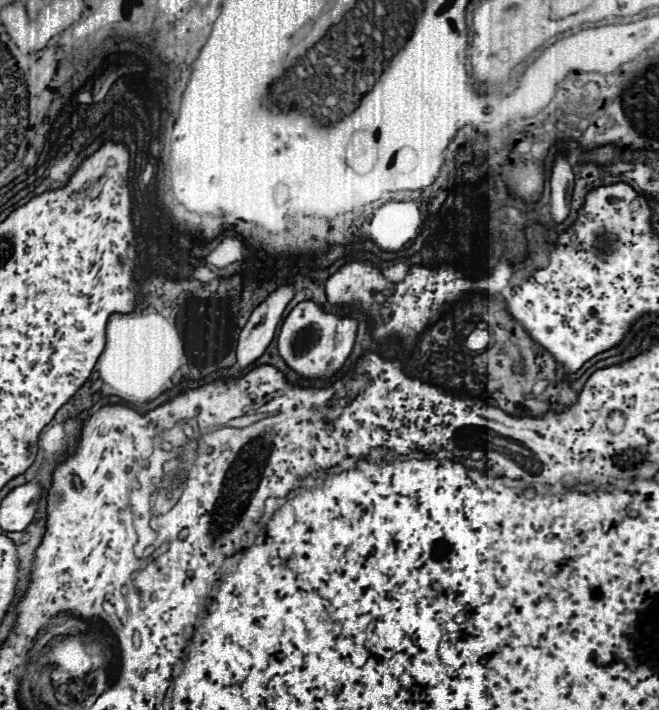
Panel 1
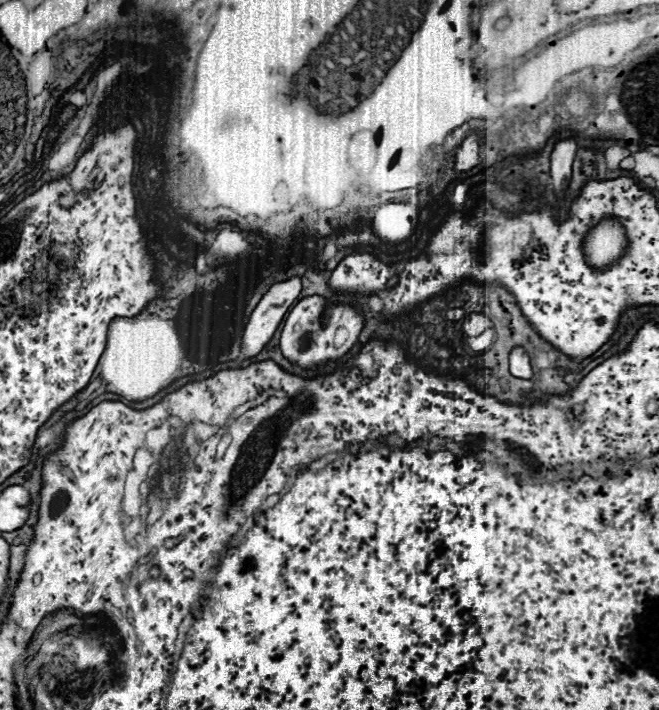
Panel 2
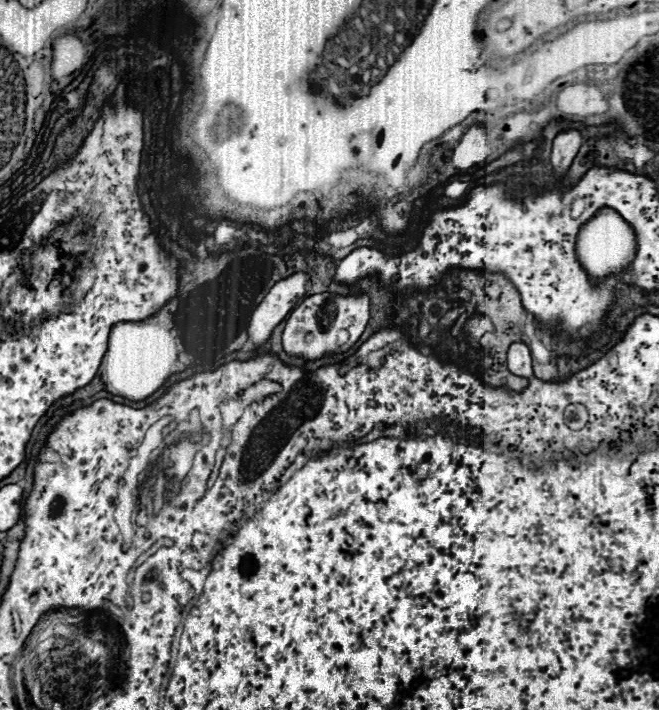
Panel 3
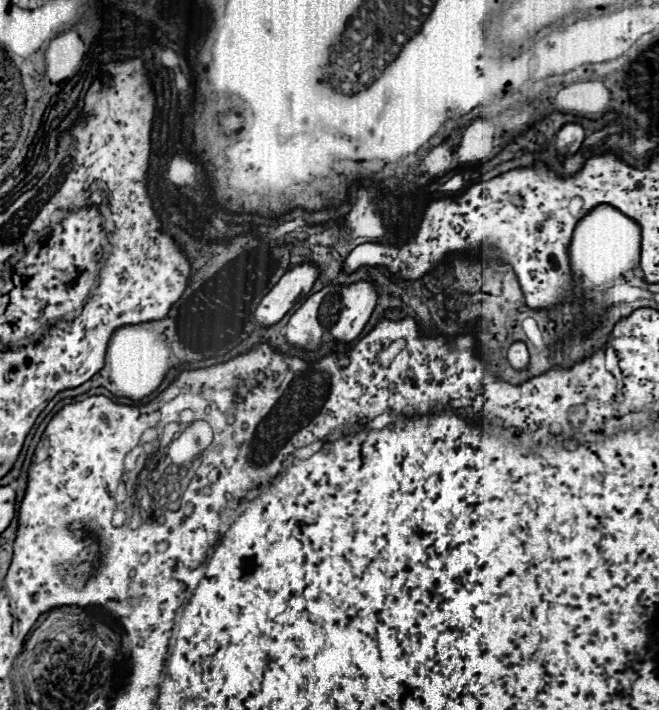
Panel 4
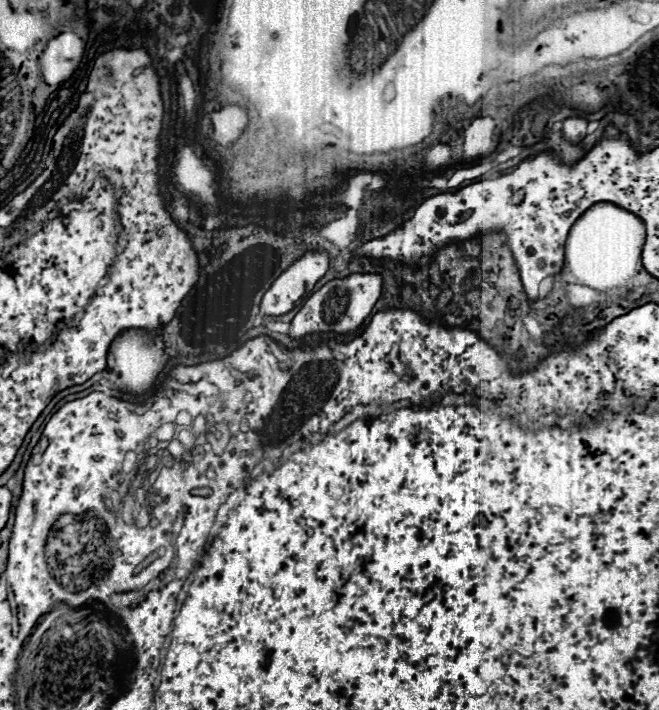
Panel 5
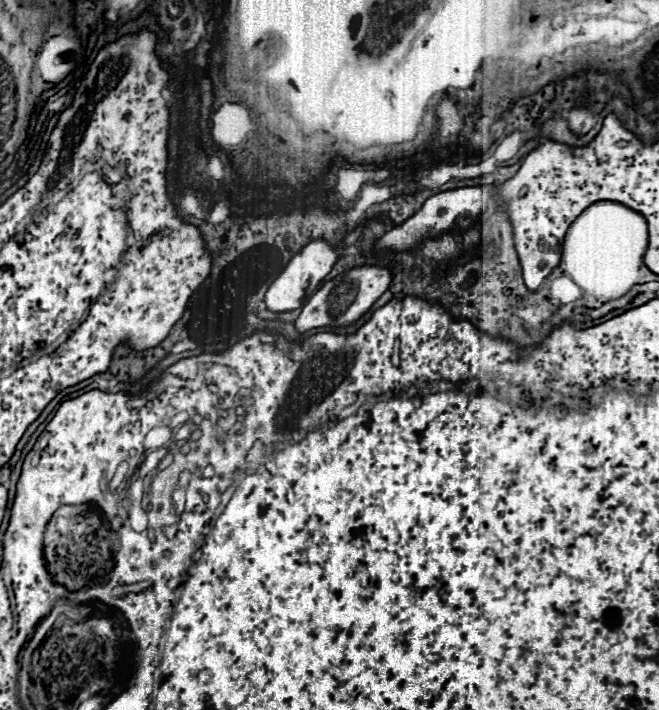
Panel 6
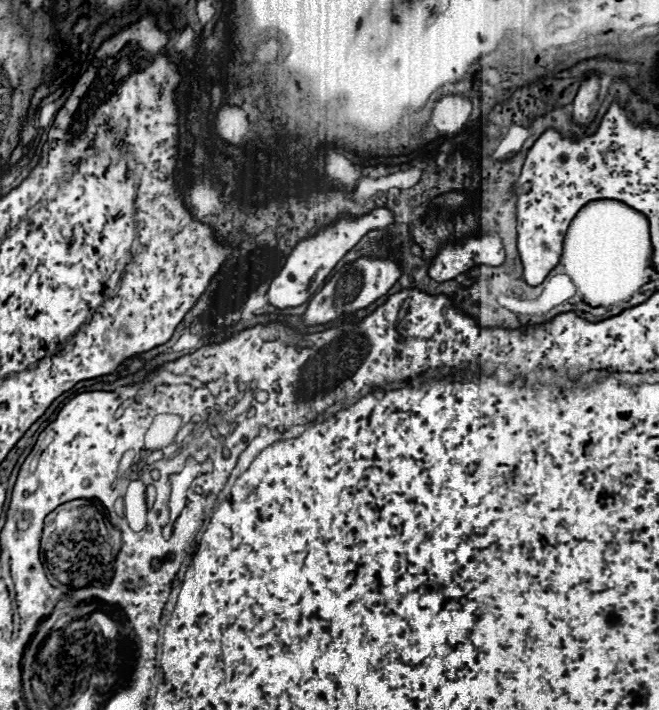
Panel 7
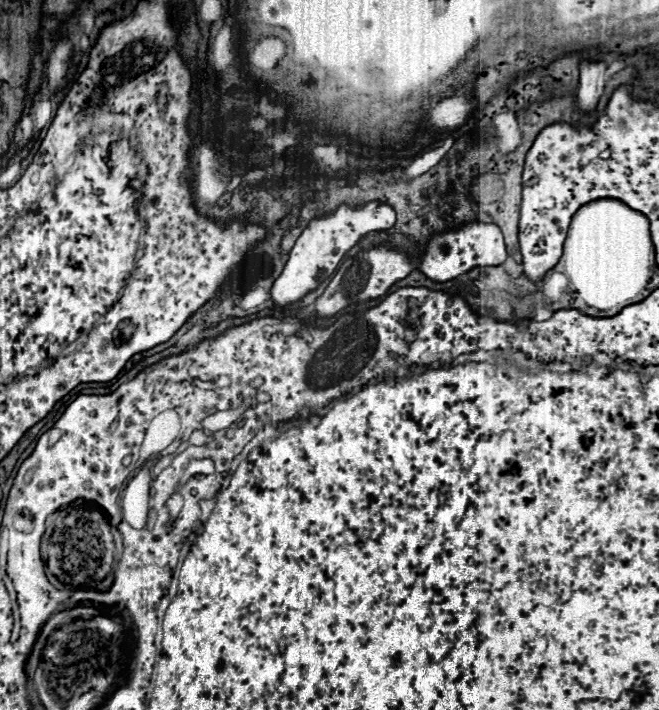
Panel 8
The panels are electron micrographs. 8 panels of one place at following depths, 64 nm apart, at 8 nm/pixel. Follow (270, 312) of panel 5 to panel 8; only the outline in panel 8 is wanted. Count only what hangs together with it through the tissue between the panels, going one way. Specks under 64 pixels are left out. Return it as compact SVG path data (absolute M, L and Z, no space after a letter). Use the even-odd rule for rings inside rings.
M370 202L360 208L350 206L338 206L332 214L316 218L308 224L308 228L302 232L302 236L296 240L290 258L282 270L282 274L274 280L274 286L270 290L270 298L276 306L286 306L300 302L308 292L316 290L340 264L344 254L358 244L358 240L374 230L386 230L396 224L396 214L388 204Z

